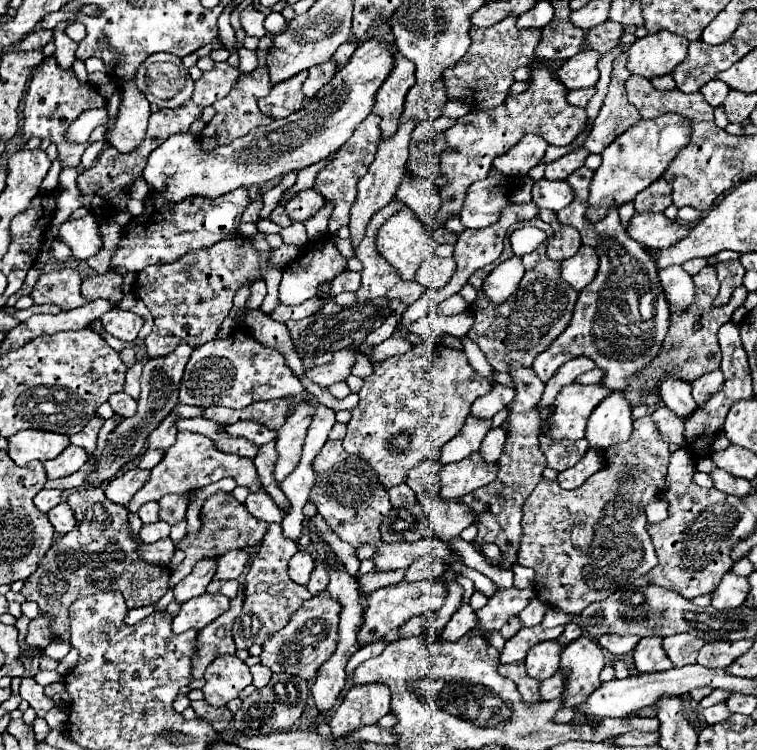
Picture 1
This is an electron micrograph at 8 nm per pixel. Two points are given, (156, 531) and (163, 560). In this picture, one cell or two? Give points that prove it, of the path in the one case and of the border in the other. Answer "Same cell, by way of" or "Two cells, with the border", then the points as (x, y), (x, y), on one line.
Two cells, with the border (138, 540), (143, 541), (147, 544), (152, 544), (153, 542), (161, 541), (163, 538), (169, 537)

